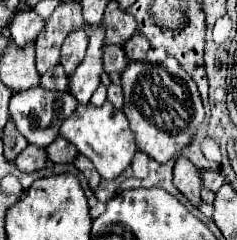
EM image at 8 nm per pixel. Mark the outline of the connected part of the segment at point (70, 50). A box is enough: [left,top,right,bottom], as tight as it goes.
[61,31,87,75]

